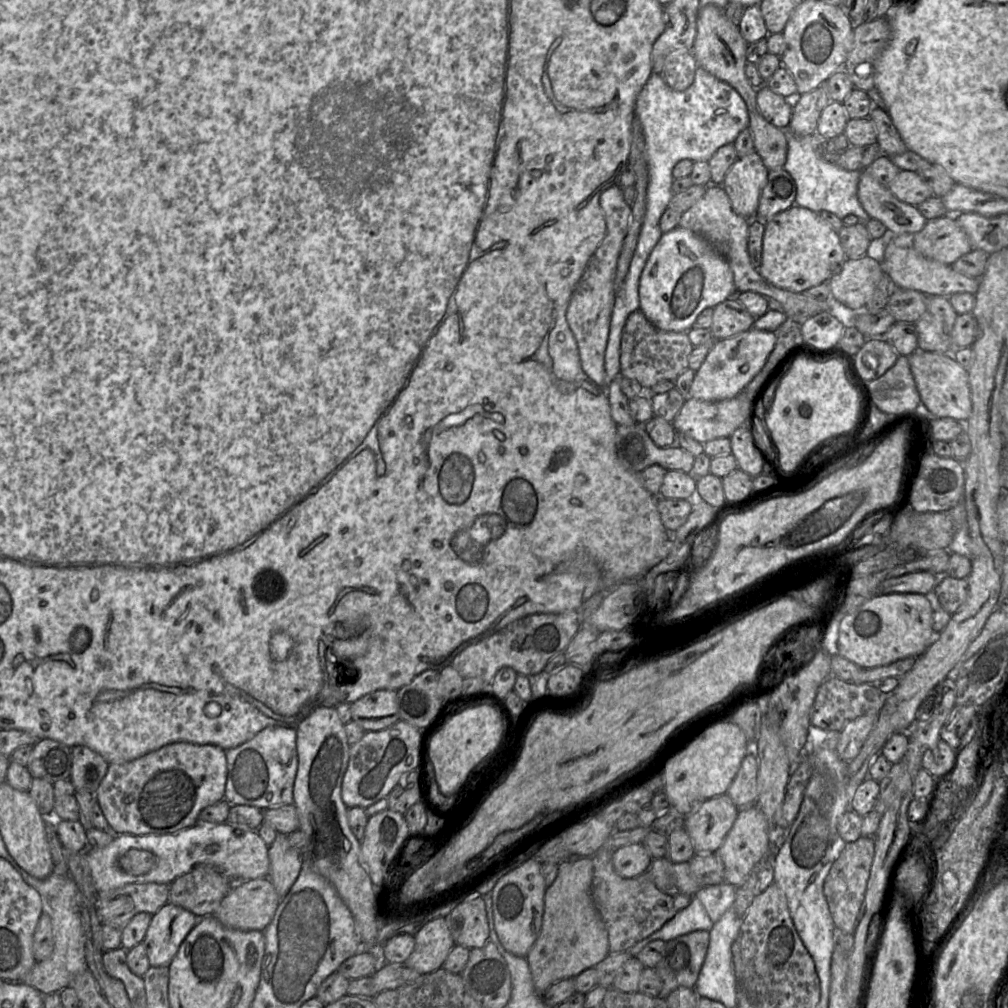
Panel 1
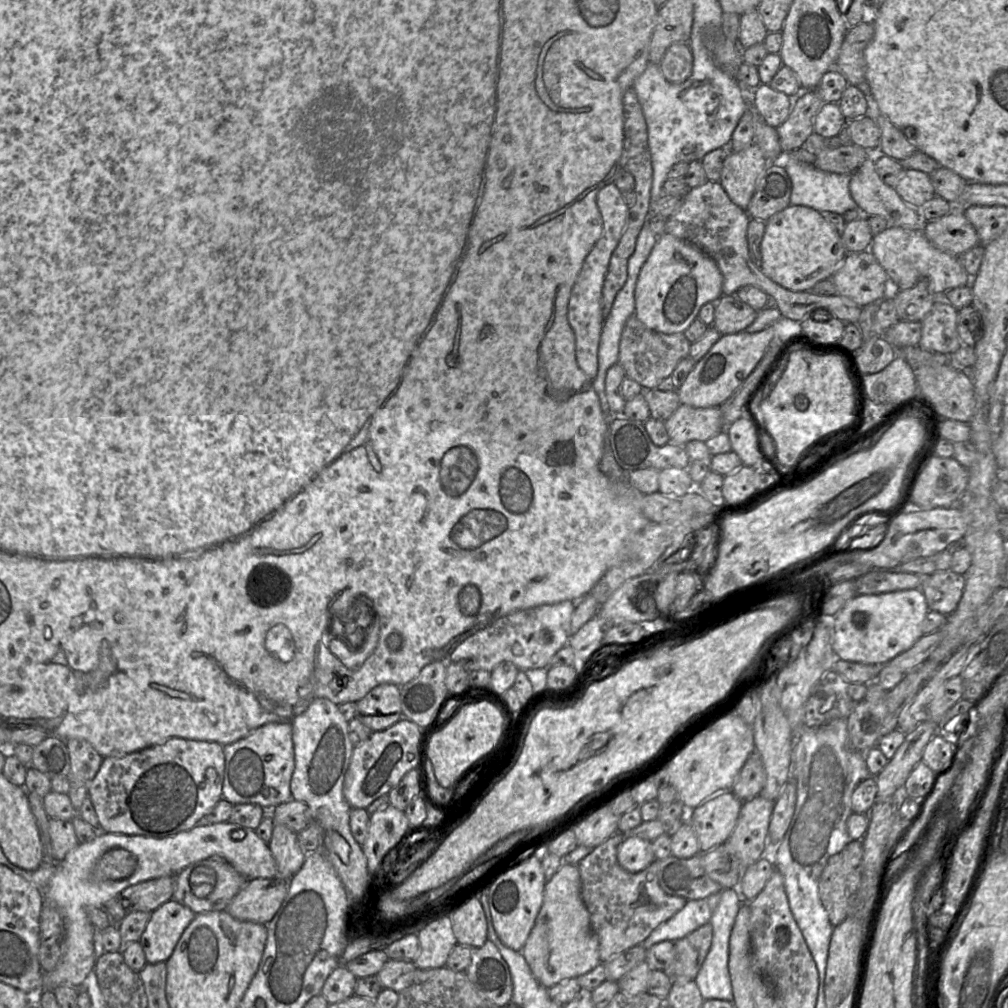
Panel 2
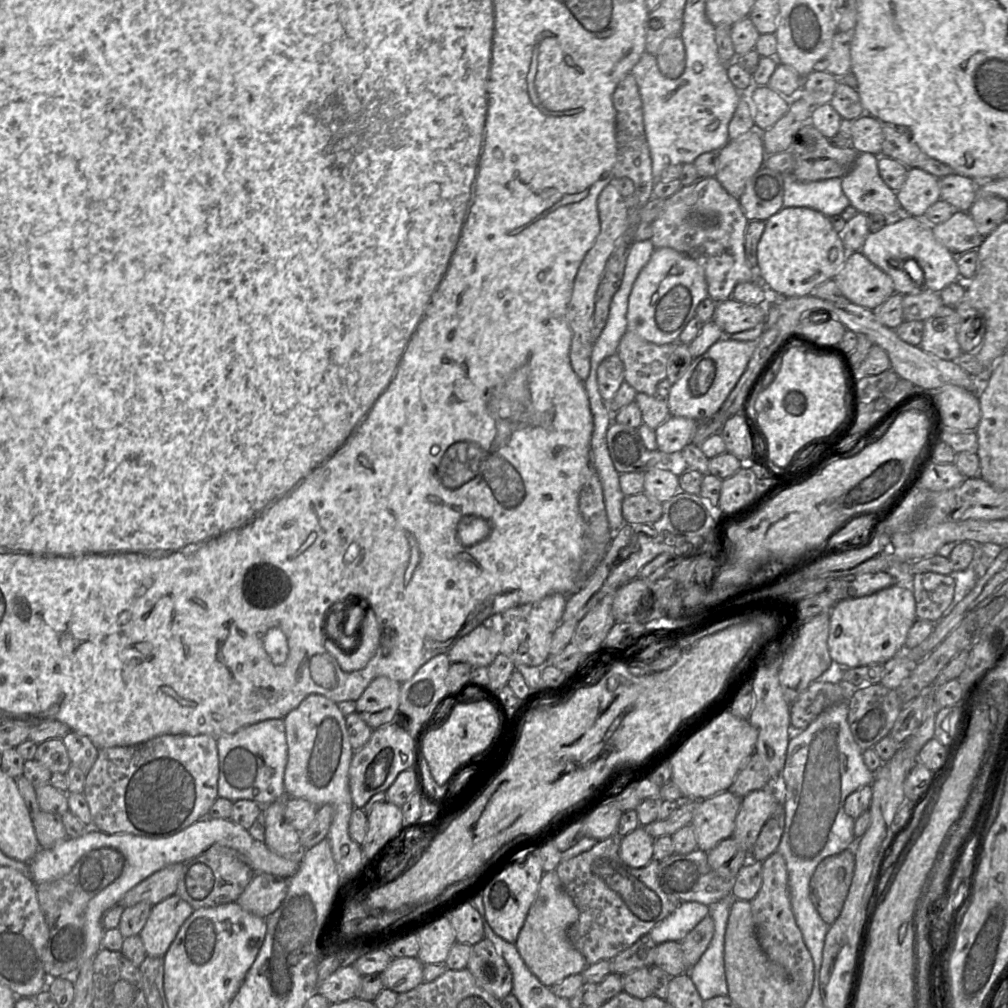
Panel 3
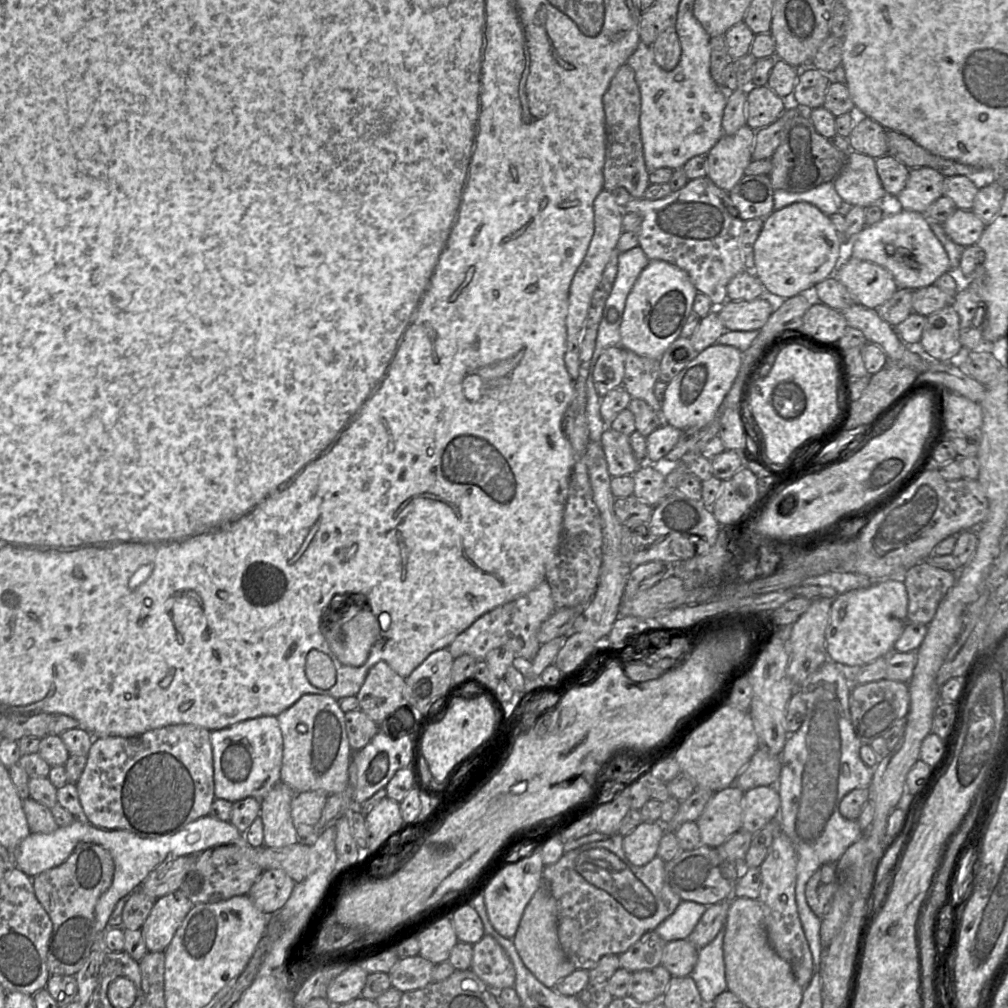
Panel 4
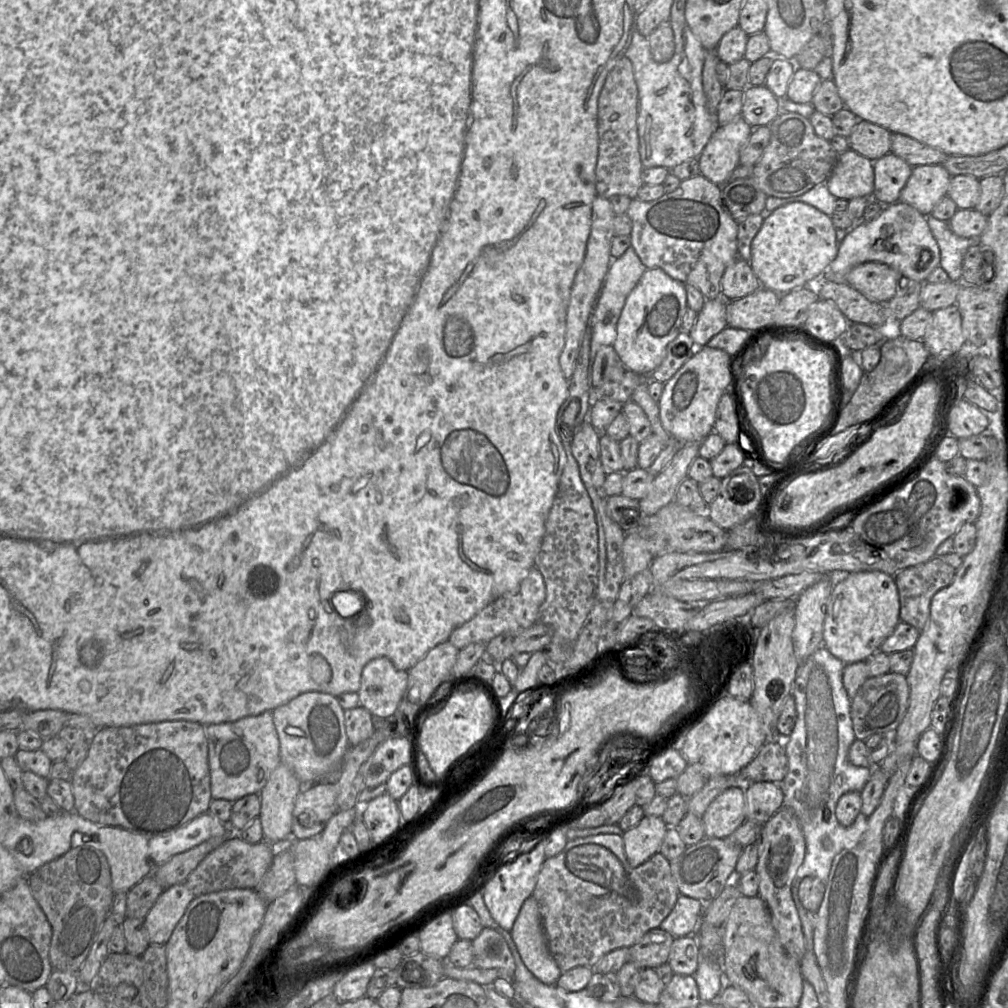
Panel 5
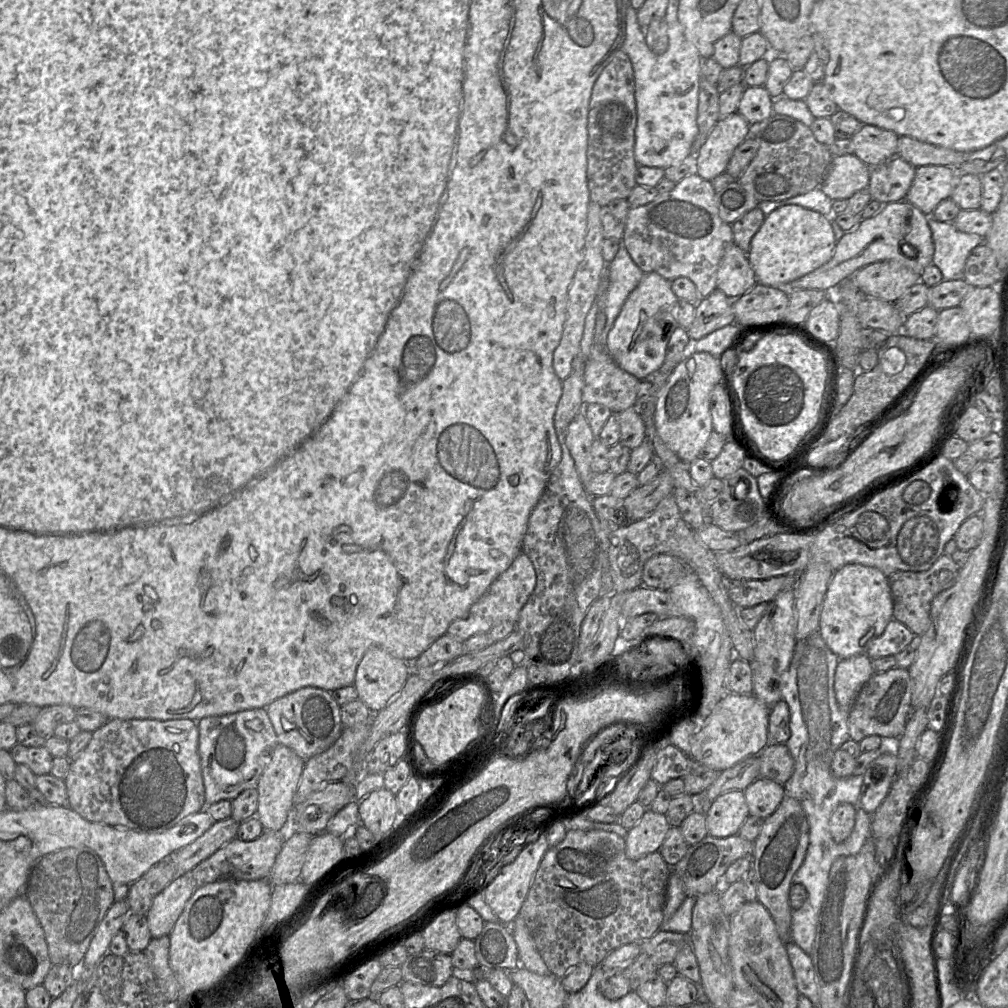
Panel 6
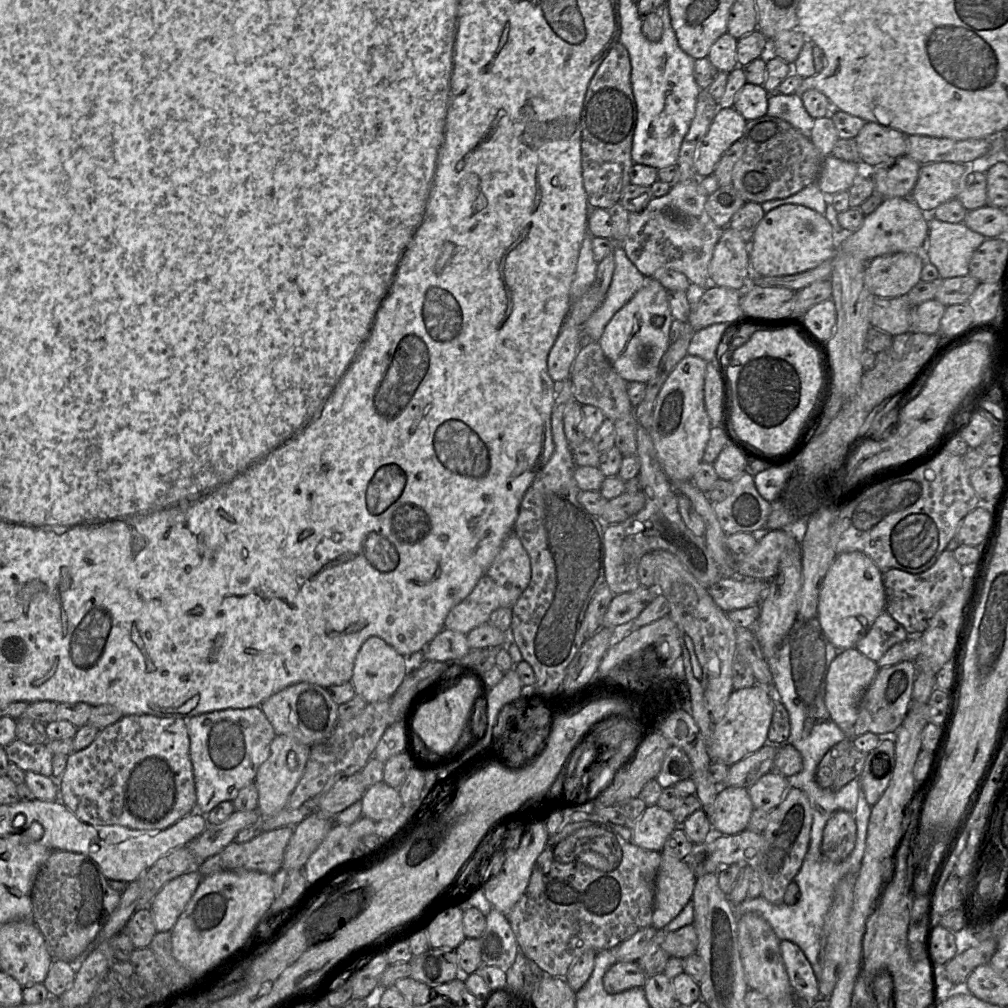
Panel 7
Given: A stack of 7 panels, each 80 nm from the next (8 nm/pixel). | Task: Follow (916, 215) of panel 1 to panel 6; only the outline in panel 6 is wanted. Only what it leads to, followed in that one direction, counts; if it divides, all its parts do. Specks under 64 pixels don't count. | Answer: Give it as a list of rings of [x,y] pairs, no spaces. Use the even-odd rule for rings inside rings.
[[[855,154],[835,156],[820,188],[832,200],[848,200],[856,192],[868,188],[869,179],[870,167],[862,162]]]

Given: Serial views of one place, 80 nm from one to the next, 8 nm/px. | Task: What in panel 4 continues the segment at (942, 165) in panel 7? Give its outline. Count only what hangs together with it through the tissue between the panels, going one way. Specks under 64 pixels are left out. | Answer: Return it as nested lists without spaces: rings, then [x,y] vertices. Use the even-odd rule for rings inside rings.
[[[931,167],[909,171],[904,188],[894,198],[894,208],[926,214],[929,207],[943,196],[944,176]]]

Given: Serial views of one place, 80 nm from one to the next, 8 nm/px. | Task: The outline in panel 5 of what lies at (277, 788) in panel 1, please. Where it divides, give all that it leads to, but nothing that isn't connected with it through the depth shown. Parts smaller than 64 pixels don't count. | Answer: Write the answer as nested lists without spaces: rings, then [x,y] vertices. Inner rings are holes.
[[[272,711],[234,722],[207,725],[205,734],[212,799],[225,799],[233,803],[248,794],[259,794],[271,773],[281,763],[280,743]]]

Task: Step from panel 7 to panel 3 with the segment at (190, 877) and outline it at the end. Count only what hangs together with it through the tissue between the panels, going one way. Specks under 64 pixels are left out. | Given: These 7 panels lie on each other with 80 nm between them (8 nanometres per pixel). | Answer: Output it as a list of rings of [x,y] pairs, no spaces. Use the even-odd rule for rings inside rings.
[[[177,894],[153,905],[139,934],[146,955],[164,957],[182,924],[193,911],[192,906]]]

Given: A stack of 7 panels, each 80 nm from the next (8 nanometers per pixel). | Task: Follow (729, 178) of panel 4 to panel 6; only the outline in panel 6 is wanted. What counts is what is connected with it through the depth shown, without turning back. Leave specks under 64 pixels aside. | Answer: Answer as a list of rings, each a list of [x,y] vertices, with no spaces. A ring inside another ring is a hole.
[[[737,112],[720,117],[694,156],[695,173],[709,181],[724,173],[736,147],[747,139],[749,128]]]

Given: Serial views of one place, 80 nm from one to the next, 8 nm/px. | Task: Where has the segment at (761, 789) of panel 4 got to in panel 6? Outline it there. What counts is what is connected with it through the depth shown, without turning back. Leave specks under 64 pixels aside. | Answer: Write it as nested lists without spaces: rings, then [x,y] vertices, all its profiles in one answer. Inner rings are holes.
[[[758,778],[744,790],[744,794],[749,814],[766,819],[784,799],[785,789],[773,780]]]

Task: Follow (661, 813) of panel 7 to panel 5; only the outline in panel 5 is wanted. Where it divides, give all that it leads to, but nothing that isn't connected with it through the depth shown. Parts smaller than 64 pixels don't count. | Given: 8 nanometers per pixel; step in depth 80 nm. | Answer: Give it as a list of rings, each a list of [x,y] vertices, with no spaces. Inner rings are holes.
[[[644,816],[636,826],[624,831],[624,852],[629,864],[637,867],[659,852],[668,828],[662,817]]]

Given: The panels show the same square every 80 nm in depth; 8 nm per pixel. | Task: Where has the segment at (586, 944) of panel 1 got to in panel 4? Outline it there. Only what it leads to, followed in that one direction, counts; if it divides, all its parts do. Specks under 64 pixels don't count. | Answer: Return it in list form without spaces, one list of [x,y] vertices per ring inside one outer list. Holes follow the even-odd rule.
[[[546,885],[538,888],[526,906],[519,927],[513,938],[515,948],[525,966],[546,987],[553,989],[576,968],[565,956],[557,934],[558,907]]]

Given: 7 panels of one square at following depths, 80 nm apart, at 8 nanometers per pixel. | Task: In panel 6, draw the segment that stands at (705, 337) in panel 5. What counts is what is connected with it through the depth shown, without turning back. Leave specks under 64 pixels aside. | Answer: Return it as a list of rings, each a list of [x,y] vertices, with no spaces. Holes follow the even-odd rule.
[[[716,288],[695,304],[695,316],[687,329],[690,338],[699,340],[709,333],[735,322],[732,299]]]

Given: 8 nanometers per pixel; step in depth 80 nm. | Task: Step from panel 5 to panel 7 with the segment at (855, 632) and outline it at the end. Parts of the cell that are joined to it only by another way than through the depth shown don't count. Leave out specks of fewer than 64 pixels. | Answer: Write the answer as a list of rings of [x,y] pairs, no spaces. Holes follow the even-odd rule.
[[[864,553],[838,554],[827,571],[819,591],[817,619],[828,640],[839,649],[854,648],[885,610],[882,572]]]

